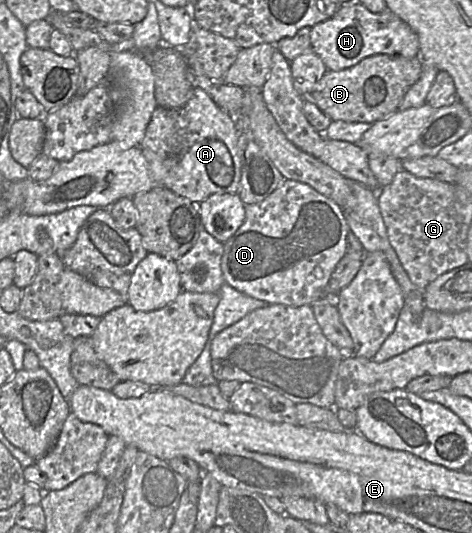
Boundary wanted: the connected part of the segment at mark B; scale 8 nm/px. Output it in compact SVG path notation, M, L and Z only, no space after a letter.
M374 54L354 66L327 71L309 94L318 108L332 121L375 123L399 110L401 101L423 71L419 57Z

